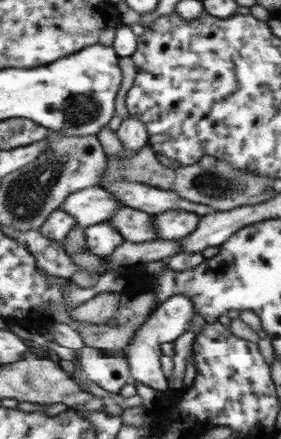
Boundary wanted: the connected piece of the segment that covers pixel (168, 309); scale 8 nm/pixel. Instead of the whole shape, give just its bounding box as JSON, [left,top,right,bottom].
[128,295,197,392]

